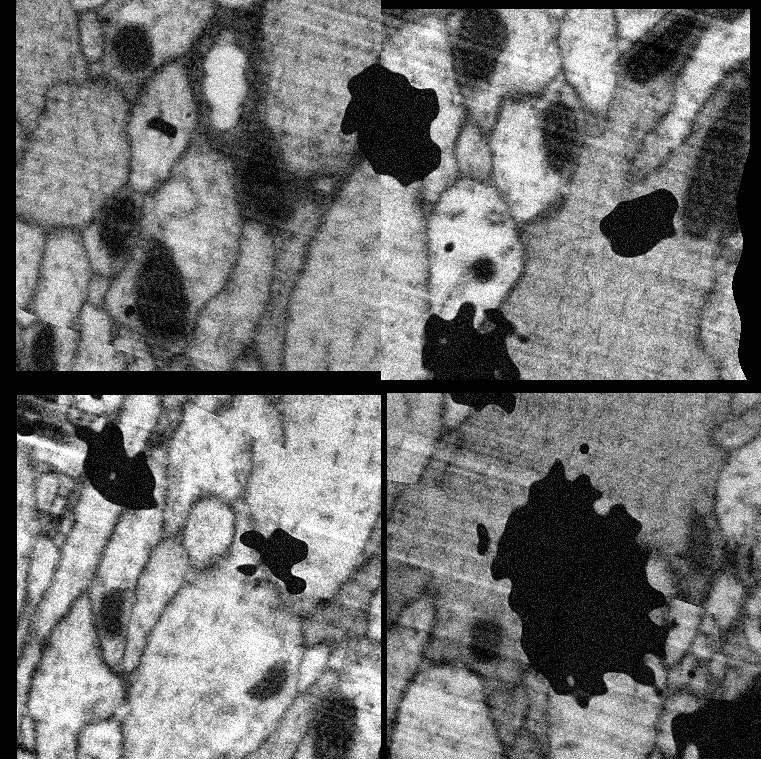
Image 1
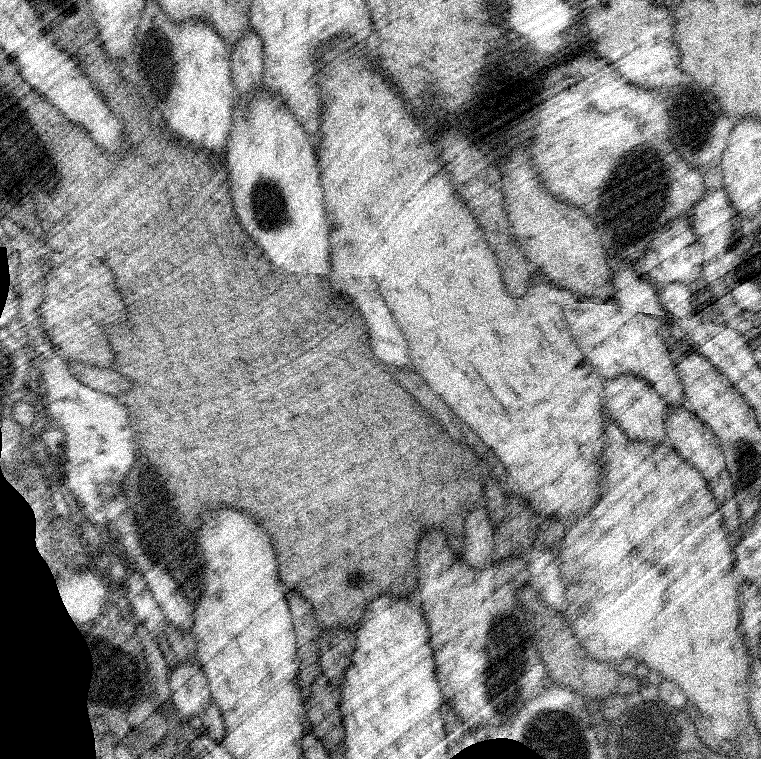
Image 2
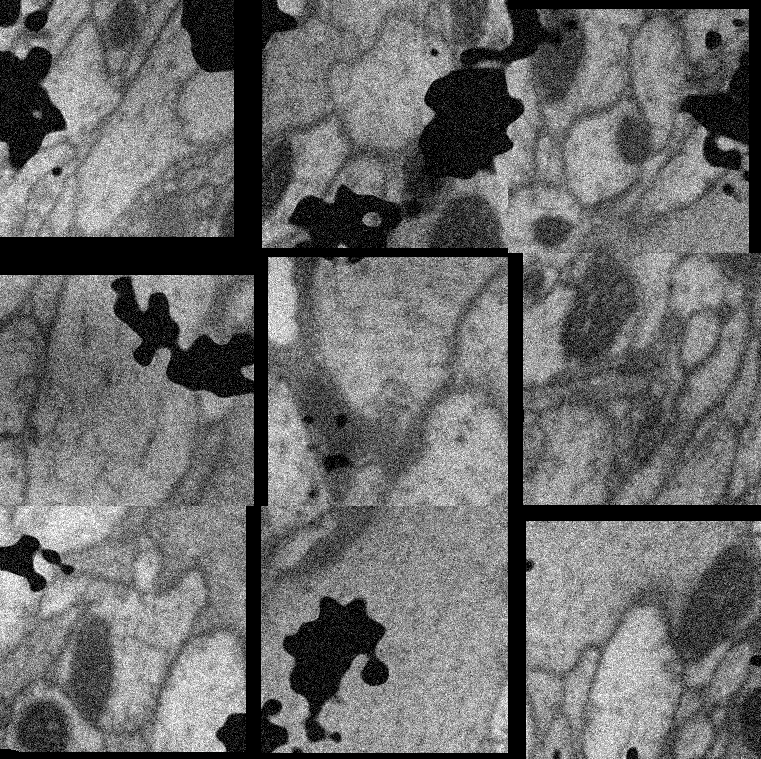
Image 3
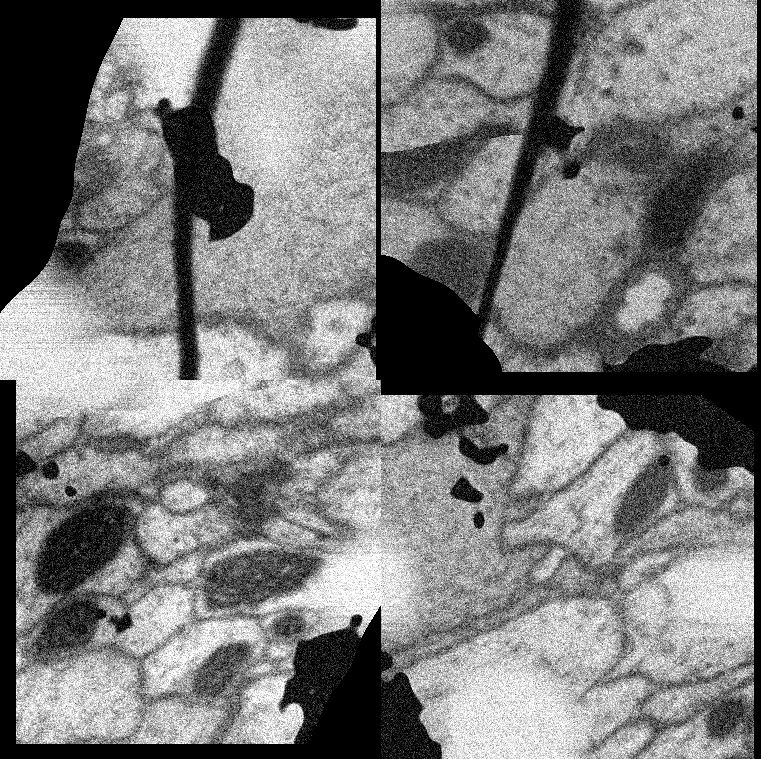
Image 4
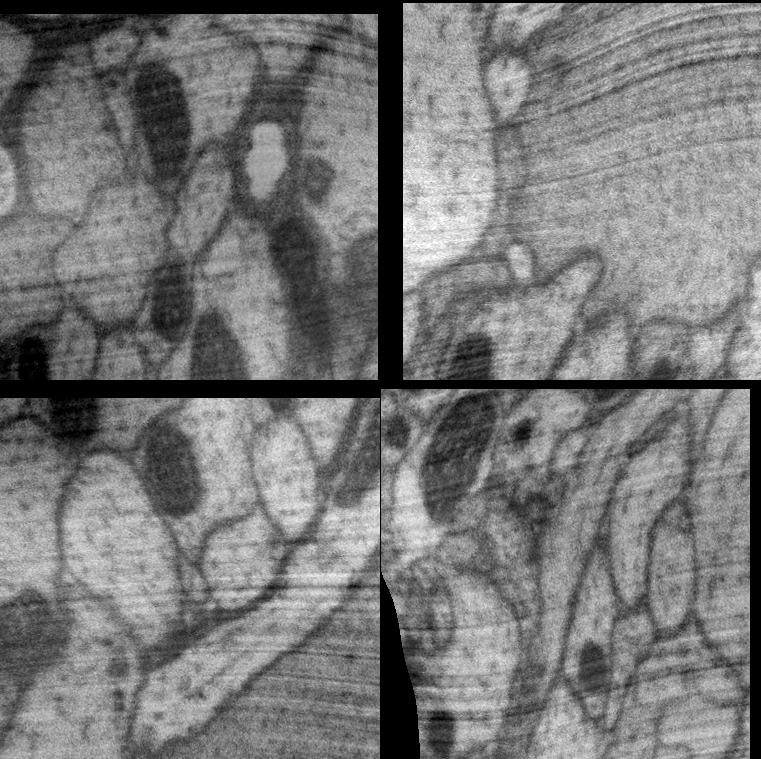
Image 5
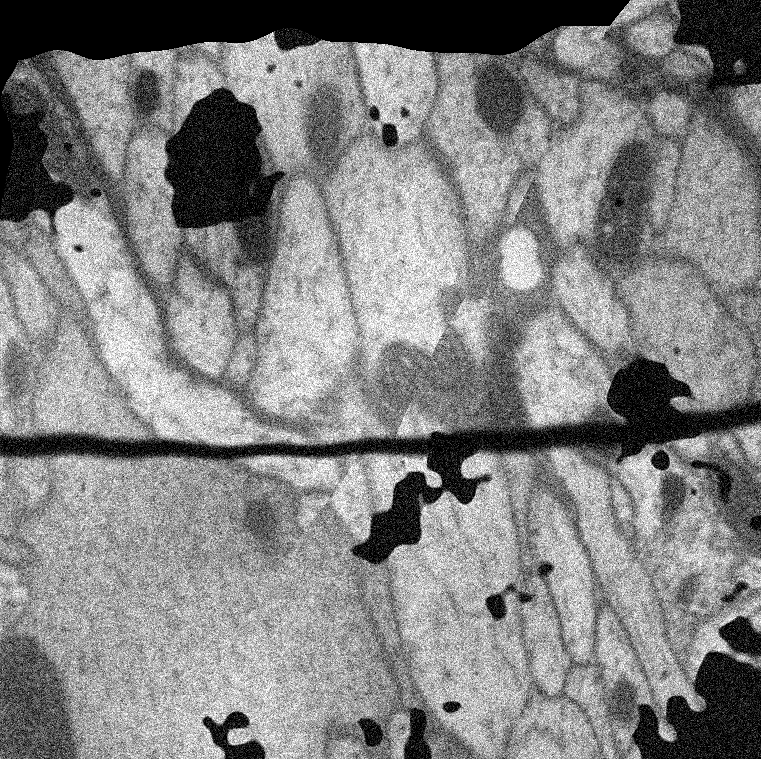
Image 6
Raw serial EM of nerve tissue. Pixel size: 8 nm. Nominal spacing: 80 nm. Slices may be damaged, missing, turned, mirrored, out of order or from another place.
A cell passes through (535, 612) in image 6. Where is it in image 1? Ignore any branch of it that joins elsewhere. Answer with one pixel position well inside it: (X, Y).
(208, 534)

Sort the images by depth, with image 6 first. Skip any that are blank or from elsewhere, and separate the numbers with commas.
6, 5, 4, 3, 2, 1

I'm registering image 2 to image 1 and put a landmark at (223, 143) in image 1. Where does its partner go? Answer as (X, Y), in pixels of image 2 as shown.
(548, 46)

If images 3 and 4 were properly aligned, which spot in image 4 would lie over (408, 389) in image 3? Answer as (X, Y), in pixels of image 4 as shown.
(583, 196)

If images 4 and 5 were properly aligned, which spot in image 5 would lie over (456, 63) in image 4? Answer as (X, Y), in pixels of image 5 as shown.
(258, 513)

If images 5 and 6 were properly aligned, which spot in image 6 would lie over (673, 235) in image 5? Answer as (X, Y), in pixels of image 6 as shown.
(239, 691)

